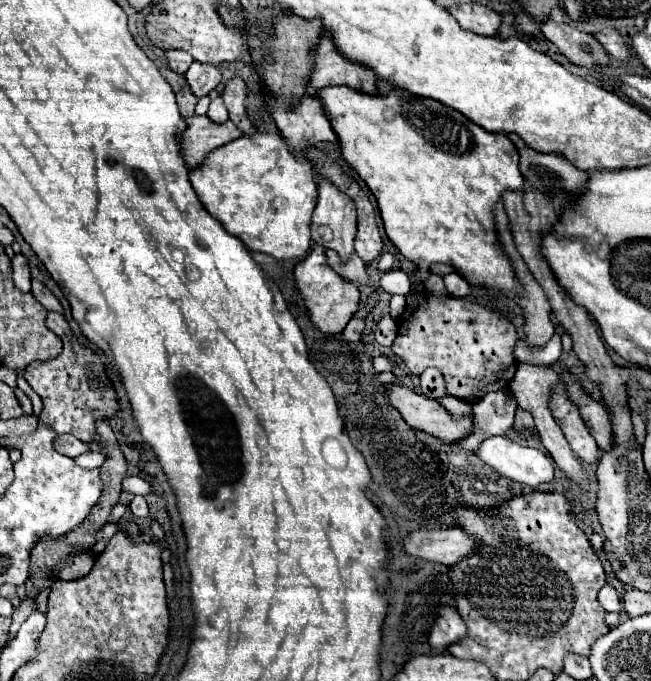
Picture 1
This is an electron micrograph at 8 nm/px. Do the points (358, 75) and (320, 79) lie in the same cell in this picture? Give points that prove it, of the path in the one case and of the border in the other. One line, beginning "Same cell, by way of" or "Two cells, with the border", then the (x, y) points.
Same cell, by way of (341, 65)

